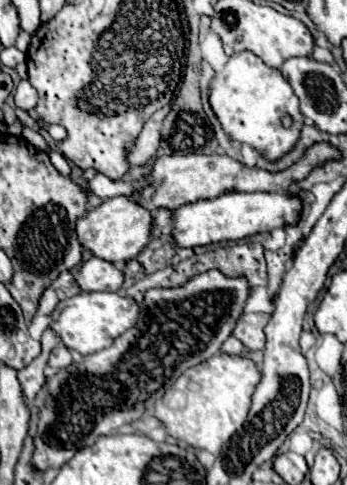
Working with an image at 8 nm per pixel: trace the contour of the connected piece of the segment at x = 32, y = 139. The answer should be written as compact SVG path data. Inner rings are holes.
M23 127L23 133L21 133L33 147L37 147L37 149L41 149L41 151L49 151L49 147L47 147L47 143L43 141L43 137L39 135L39 133L35 133L35 131L31 131L31 129L27 129L27 127Z

